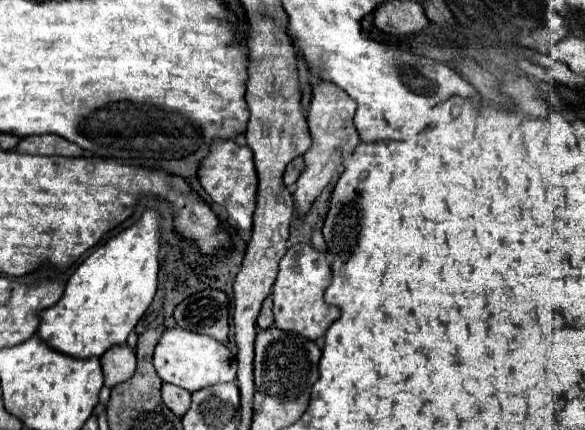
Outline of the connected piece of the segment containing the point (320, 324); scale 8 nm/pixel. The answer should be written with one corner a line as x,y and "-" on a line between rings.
310,244
290,246
284,258
280,260
280,272
272,288
276,326
282,330
298,332
300,336
306,336
310,340
320,338
328,330
328,326
340,318
340,310
336,306
326,304
322,298
326,286
330,284
330,278
330,264
322,250
316,250

